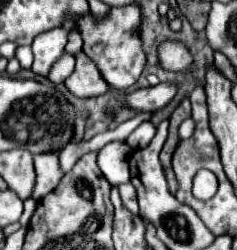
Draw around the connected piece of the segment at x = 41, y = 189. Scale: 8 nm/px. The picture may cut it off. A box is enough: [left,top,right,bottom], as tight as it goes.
[33,156,63,200]

